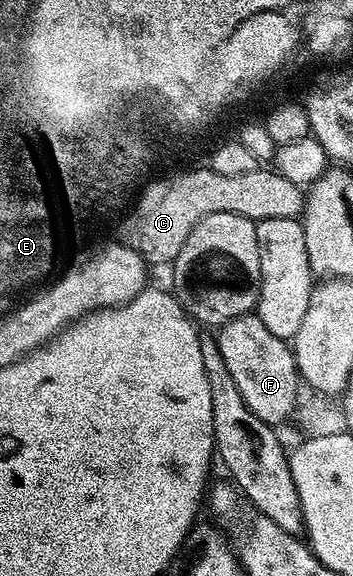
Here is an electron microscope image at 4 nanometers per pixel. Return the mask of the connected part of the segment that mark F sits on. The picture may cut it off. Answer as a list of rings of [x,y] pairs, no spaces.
[[[255,313],[230,319],[229,322],[218,328],[217,338],[221,357],[225,357],[225,365],[228,366],[229,373],[232,374],[233,381],[237,385],[237,390],[241,392],[247,408],[261,421],[272,425],[286,424],[286,419],[290,420],[296,414],[297,389],[301,382],[292,344],[281,337],[273,337],[273,333],[269,333],[269,329],[265,329],[265,321],[261,321],[258,314]]]

